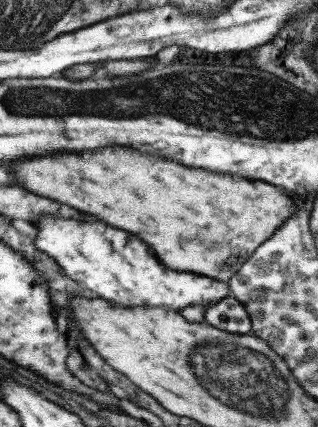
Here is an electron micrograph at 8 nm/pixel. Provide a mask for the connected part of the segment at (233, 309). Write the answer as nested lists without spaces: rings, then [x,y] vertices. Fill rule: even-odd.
[[[234,296],[211,304],[204,322],[232,334],[252,334],[252,319],[249,318],[248,310]]]

